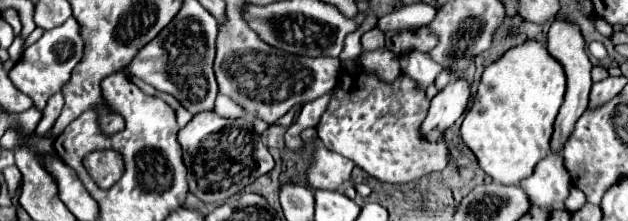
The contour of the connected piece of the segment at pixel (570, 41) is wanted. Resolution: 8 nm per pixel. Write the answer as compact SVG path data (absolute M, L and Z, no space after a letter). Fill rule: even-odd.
M554 21L552 27L550 27L550 33L548 33L548 51L552 57L556 57L564 71L566 71L566 77L568 77L568 89L566 89L566 97L564 97L564 103L560 107L560 113L554 121L554 135L552 135L552 141L550 141L550 149L552 153L560 153L564 143L568 141L568 137L572 135L574 131L574 125L576 121L580 119L580 115L586 111L588 107L588 95L590 95L590 87L592 87L592 77L590 77L590 71L592 71L592 63L586 55L586 43L578 31L576 25L572 23L566 23L566 21Z

